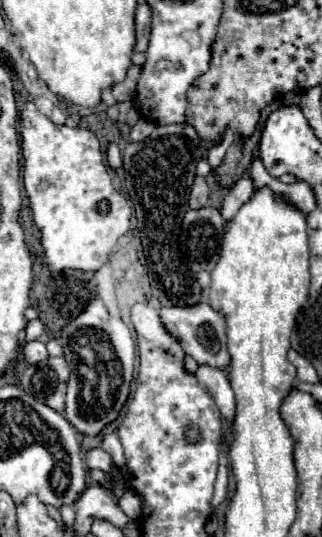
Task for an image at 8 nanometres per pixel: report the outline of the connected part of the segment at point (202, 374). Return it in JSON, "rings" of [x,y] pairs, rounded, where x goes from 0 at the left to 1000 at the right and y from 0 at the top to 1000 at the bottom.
{"rings":[[[627,678],[609,689],[609,704],[621,708],[621,715],[640,723],[640,730],[665,741],[665,749],[677,752],[683,767],[696,771],[696,778],[708,786],[720,786],[720,760],[727,760],[727,730],[696,700],[696,689],[683,685],[658,685],[646,678]]]}

